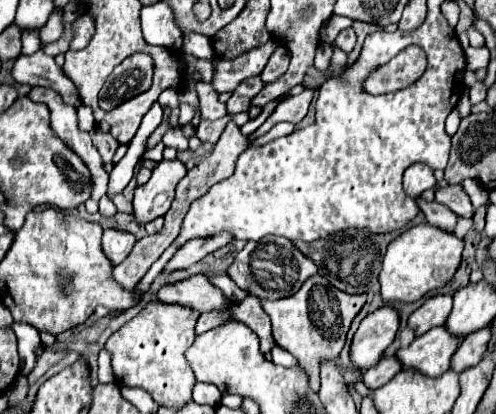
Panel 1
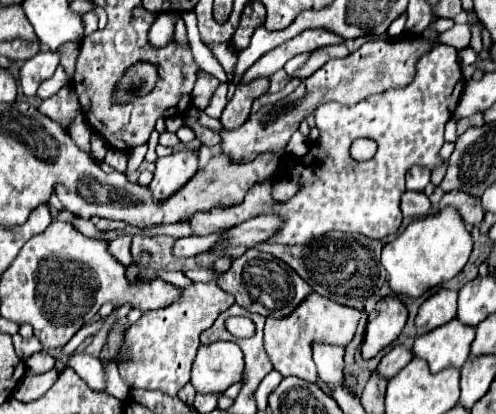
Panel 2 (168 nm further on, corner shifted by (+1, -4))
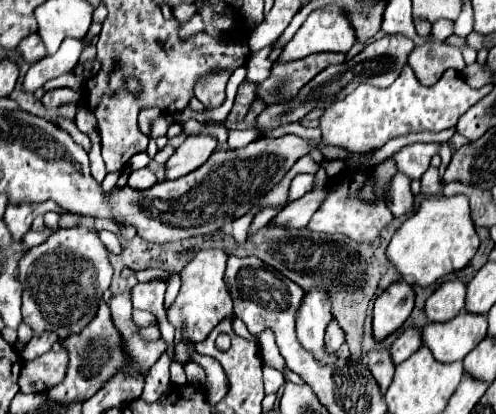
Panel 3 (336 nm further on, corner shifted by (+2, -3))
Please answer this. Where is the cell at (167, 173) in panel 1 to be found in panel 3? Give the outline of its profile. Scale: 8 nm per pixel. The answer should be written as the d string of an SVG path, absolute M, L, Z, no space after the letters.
M209 133L187 135L183 145L167 161L167 179L179 179L193 169L199 169L217 147L217 137Z

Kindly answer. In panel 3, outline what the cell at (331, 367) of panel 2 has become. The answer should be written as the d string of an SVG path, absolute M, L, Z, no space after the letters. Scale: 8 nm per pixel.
M309 289L299 305L295 317L295 329L299 343L311 351L323 365L331 365L337 357L323 349L323 335L327 325L333 321L331 299L325 289Z

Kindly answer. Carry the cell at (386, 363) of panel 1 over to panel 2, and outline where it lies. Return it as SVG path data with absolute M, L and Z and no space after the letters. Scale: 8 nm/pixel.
M394 346L394 348L380 360L380 364L378 364L378 368L376 368L376 374L380 374L382 378L390 380L390 378L394 378L412 358L414 358L414 356L412 356L410 348L406 348L406 346Z

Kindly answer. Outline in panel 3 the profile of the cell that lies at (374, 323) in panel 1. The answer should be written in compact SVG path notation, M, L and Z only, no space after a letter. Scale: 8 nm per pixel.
M407 281L391 283L377 299L373 307L373 335L375 341L383 341L387 335L397 331L415 305L415 291Z

